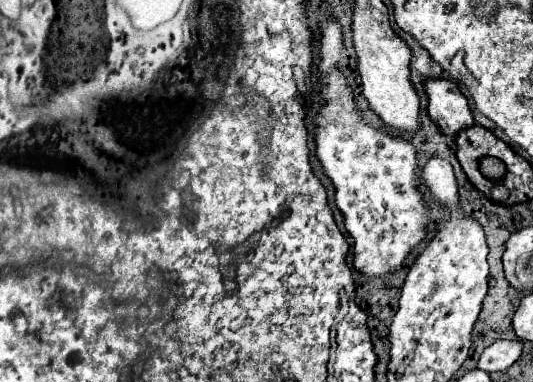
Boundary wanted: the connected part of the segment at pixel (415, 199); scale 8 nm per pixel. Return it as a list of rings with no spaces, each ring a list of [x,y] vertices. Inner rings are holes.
[[[324,21],[320,47],[322,61],[318,71],[326,105],[316,117],[316,155],[324,173],[334,179],[336,205],[346,217],[346,231],[354,237],[354,267],[366,277],[386,275],[400,269],[406,255],[426,237],[428,219],[422,195],[418,193],[420,179],[416,177],[416,151],[412,143],[390,137],[382,129],[374,129],[360,119],[348,81],[338,69],[342,59],[340,49],[340,25],[336,21]]]

